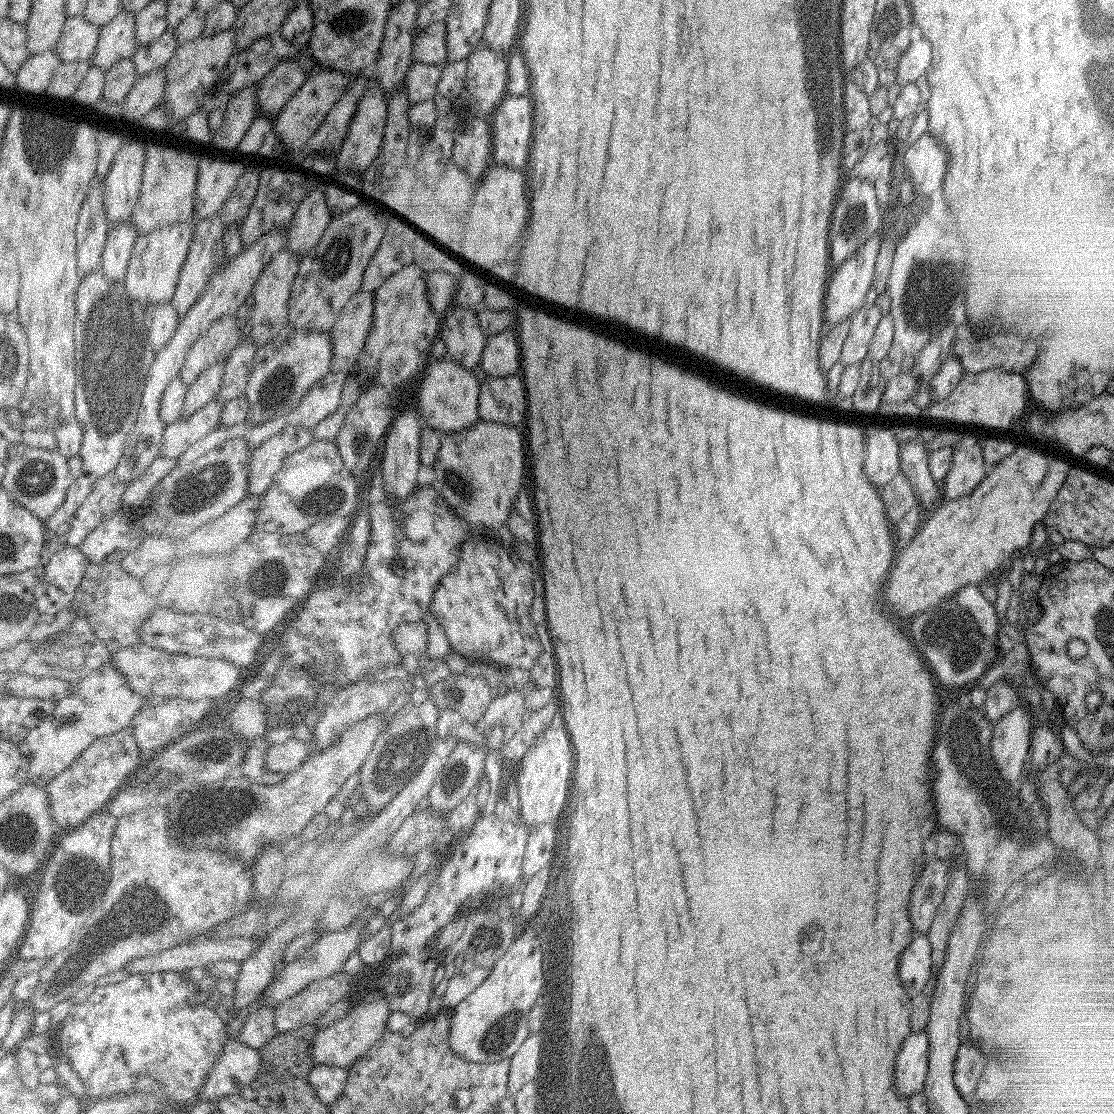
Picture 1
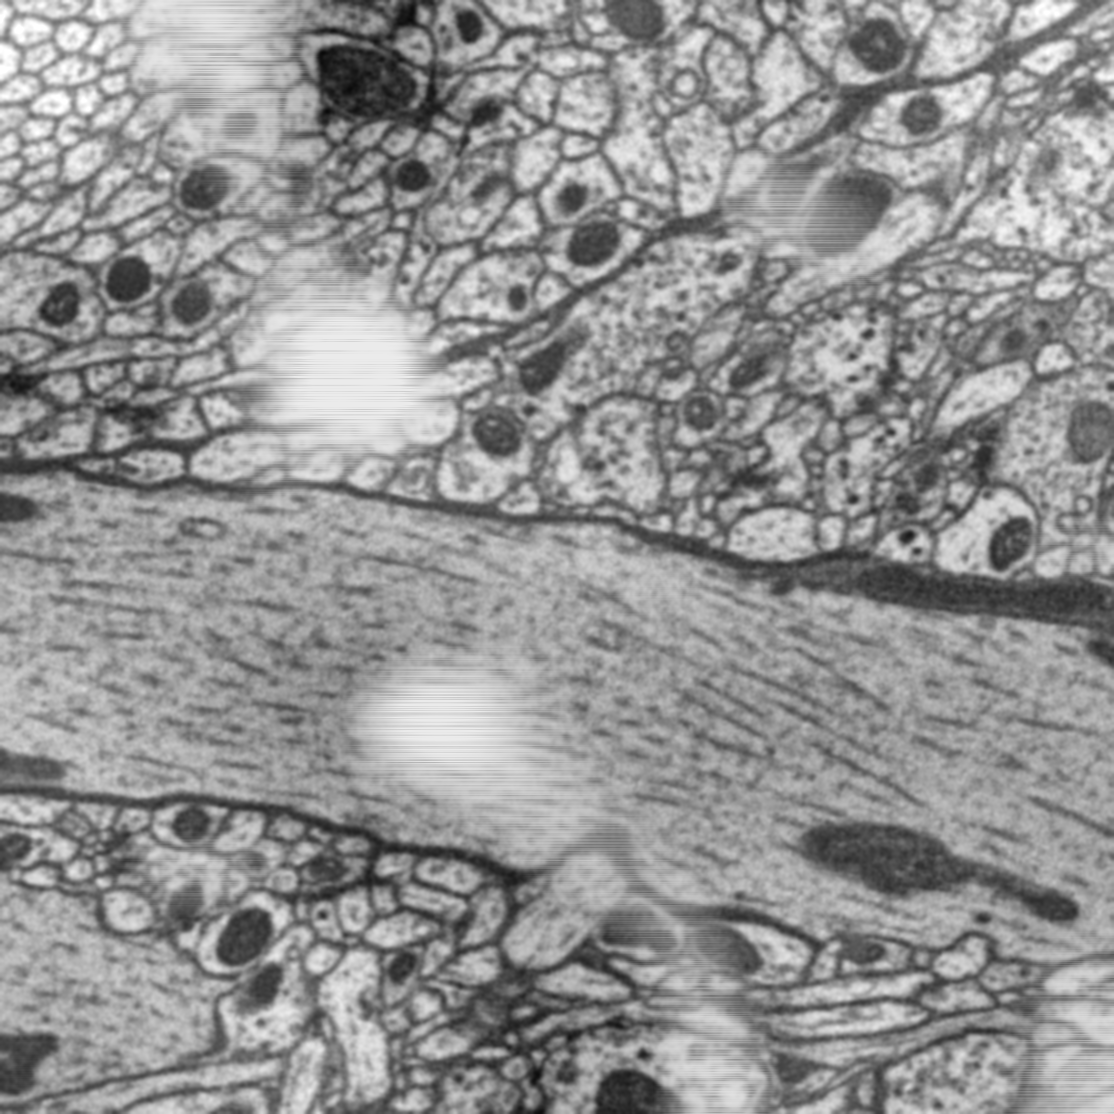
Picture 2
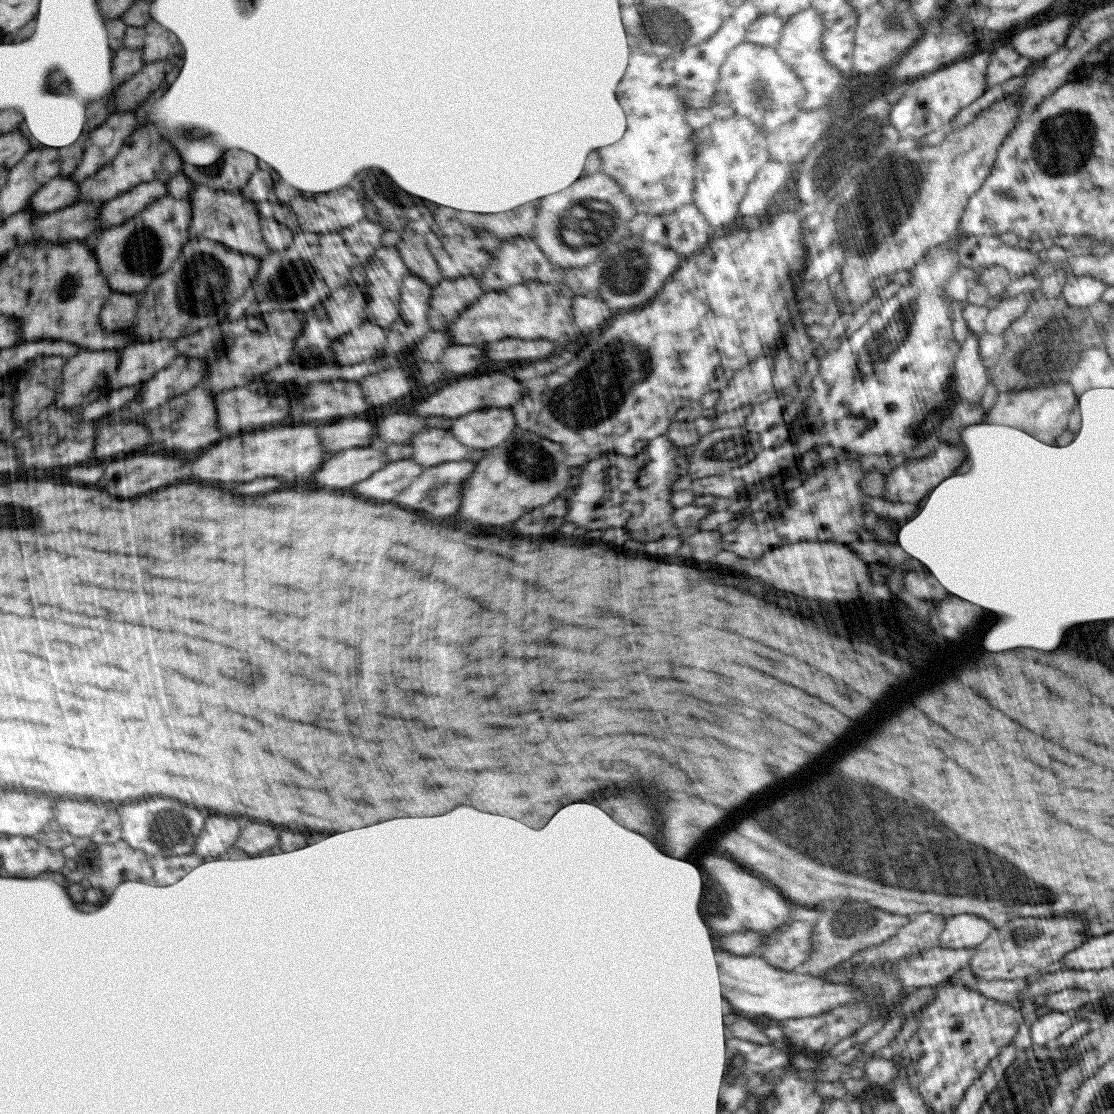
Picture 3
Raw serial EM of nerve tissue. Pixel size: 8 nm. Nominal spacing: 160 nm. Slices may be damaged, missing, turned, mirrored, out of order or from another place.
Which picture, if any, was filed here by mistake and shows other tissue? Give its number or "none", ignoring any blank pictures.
none

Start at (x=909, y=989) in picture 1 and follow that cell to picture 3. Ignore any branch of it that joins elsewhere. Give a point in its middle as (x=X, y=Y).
(x=963, y=931)

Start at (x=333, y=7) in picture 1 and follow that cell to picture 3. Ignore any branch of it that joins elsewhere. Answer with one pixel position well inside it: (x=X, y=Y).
(x=59, y=290)

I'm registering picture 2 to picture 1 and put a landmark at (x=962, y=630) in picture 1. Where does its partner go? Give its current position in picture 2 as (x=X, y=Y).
(x=630, y=950)

